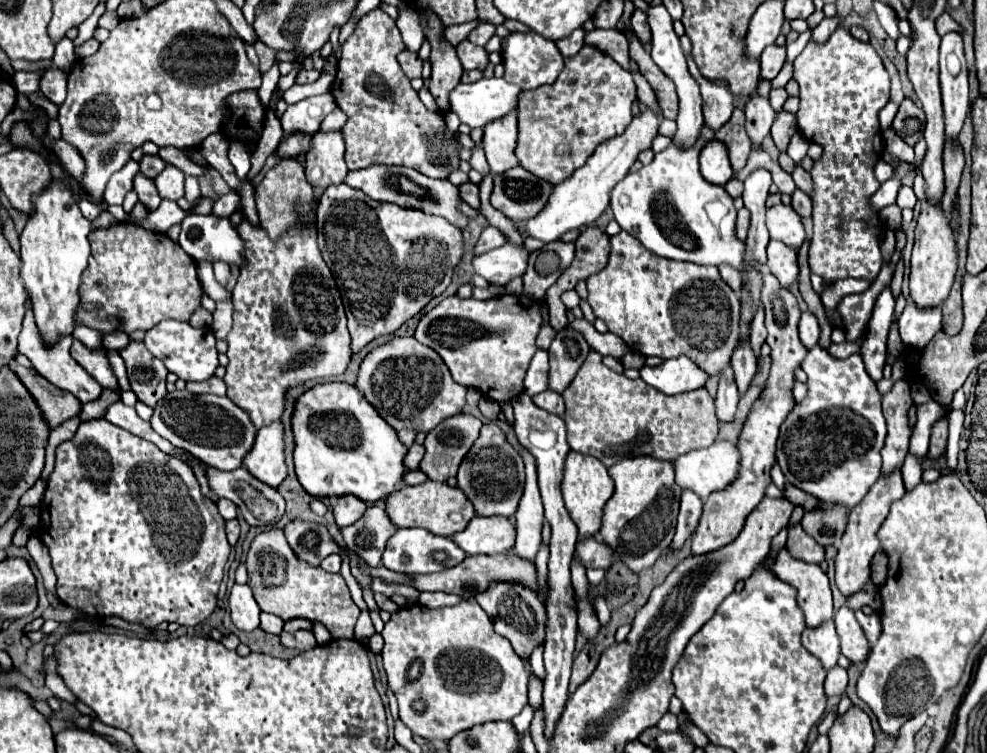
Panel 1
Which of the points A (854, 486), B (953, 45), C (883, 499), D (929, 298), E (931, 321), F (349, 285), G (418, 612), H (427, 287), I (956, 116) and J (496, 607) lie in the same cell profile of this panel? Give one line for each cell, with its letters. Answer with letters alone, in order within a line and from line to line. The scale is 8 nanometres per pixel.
A
B I
C
D
E
F H
G
J

